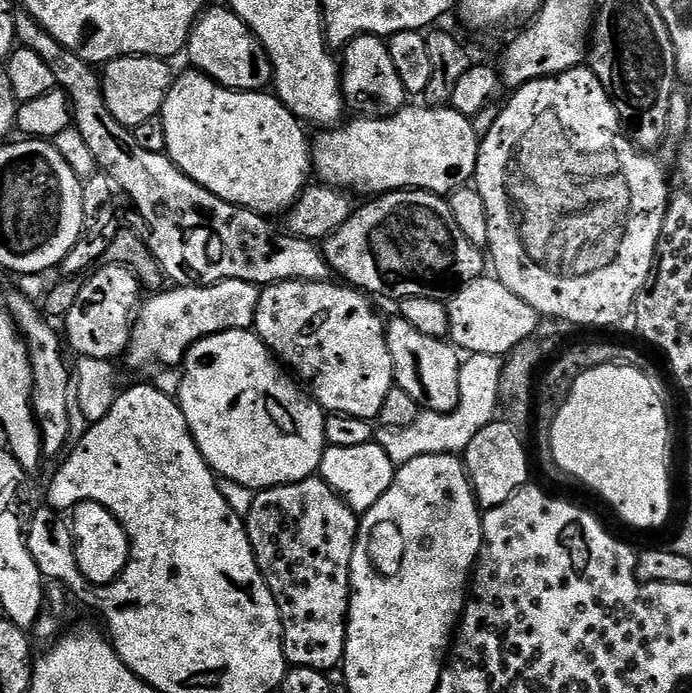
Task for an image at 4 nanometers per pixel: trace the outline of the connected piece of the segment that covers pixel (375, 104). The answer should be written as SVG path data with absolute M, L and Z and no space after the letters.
M359 36L342 49L340 66L340 90L344 94L344 103L353 113L364 118L395 116L406 107L409 94L398 78L398 69L394 67L394 58L390 58L388 40L382 36Z

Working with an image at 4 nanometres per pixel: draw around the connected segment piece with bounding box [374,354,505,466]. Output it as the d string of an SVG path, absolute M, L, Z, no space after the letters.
M470 354L459 372L459 406L452 412L421 411L417 421L406 427L381 425L374 432L375 443L382 446L392 464L397 466L426 454L462 454L478 431L495 421L499 413L500 386L505 359L496 355Z

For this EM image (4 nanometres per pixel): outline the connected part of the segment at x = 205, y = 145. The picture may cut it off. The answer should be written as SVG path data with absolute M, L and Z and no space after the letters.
M187 71L173 79L160 111L160 121L166 129L166 155L198 186L226 202L269 218L275 217L275 212L287 213L309 183L308 172L310 176L313 171L305 125L271 91L236 92L223 88L203 72Z

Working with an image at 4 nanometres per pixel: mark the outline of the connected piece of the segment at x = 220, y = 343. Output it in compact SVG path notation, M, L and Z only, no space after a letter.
M239 328L219 332L192 345L182 361L178 403L198 450L217 477L238 482L243 488L263 490L280 484L297 484L317 475L326 447L326 413L285 371L255 331Z

